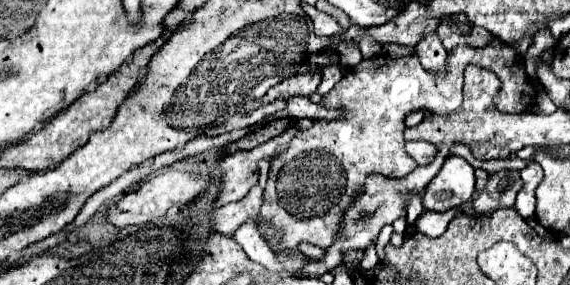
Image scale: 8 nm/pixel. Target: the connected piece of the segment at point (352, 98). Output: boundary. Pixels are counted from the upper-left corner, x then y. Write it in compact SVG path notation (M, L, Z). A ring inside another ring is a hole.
M493 40L489 46L479 50L457 46L449 52L449 74L445 74L445 78L425 74L415 54L403 58L375 56L345 72L343 80L337 82L329 94L325 94L321 104L329 108L343 108L347 116L331 122L315 120L311 128L299 132L291 140L289 148L271 162L269 182L263 192L259 228L265 238L275 238L275 234L281 232L281 240L273 252L289 258L303 242L319 248L331 246L341 214L363 190L369 172L379 172L387 178L403 178L413 172L417 162L403 148L405 118L417 110L447 116L455 114L463 102L463 72L467 64L475 64L497 74L501 80L501 92L494 102L499 111L521 114L535 104L537 92L531 78L523 70L523 60L513 50L501 46L499 40ZM341 168L345 172L345 186L341 186Z

